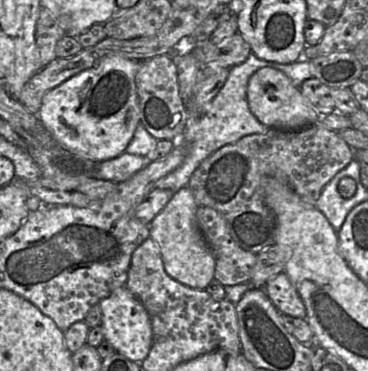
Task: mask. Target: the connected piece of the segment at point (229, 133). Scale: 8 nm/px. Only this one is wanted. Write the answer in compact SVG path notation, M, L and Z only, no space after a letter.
M253 53L243 63L231 67L223 87L208 104L208 110L200 117L188 118L183 136L178 140L186 147L186 156L183 163L173 172L159 179L155 183L154 189L168 189L176 193L188 185L191 176L200 164L221 147L233 144L247 135L268 132L270 127L262 124L252 114L247 102L248 81L253 73L263 67L274 68L283 72L297 88L300 88L305 80L313 78L314 75L314 66L309 60L300 59L289 64L280 64L262 60Z

